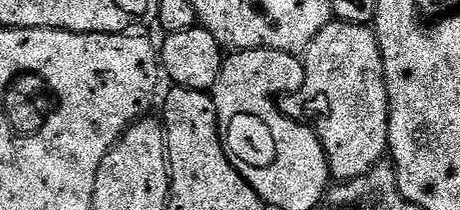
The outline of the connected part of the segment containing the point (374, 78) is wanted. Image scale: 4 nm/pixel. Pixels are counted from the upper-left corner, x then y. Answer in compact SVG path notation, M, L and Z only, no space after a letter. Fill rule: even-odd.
M332 19L313 38L306 52L301 57L303 61L303 84L299 95L288 94L276 99L278 112L291 120L302 121L303 111L314 118L311 126L318 135L318 140L325 150L327 165L332 177L339 182L354 180L368 174L376 167L388 151L388 90L384 82L383 55L379 49L379 39L371 26L353 26L337 19Z

